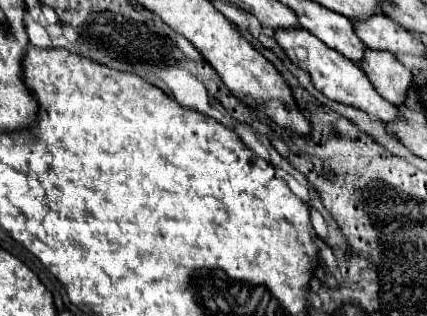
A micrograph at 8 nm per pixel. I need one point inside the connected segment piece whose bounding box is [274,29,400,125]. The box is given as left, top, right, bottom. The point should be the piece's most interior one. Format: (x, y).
(339, 79)

